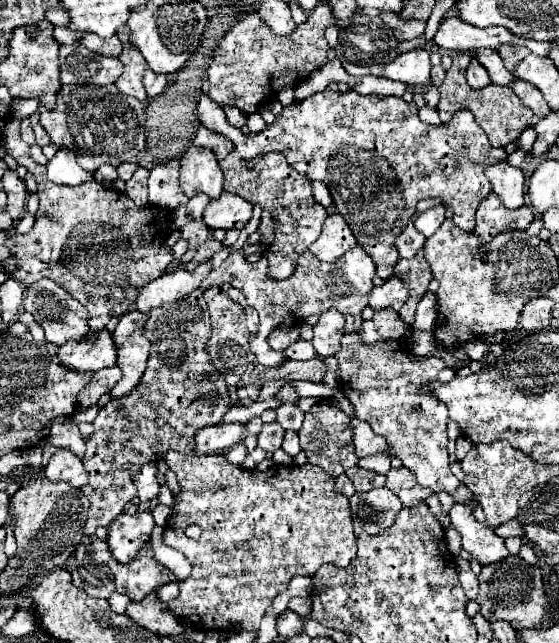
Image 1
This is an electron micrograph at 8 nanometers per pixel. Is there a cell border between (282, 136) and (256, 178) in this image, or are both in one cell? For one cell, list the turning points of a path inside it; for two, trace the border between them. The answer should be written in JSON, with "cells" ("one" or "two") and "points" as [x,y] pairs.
{"cells":"two","points":[[265,153],[281,152],[292,168],[309,176],[310,180],[313,181]]}

